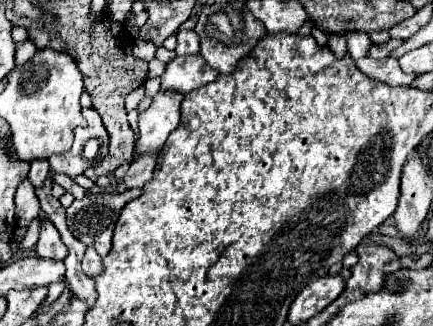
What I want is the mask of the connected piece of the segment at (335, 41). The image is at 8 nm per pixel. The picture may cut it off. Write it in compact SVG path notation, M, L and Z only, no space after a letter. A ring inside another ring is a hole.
M332 35L332 37L328 39L328 45L330 45L332 51L336 53L336 57L342 57L342 53L347 49L346 35Z

